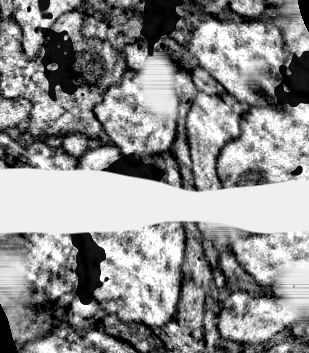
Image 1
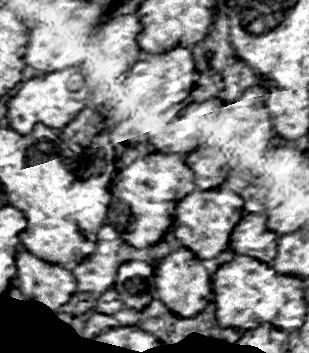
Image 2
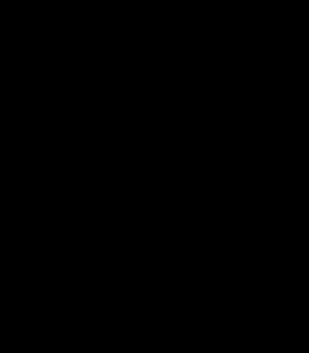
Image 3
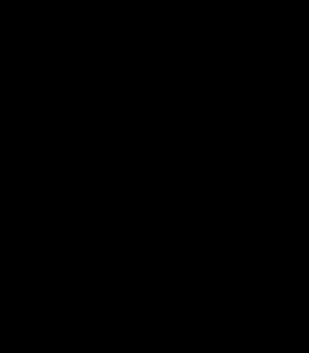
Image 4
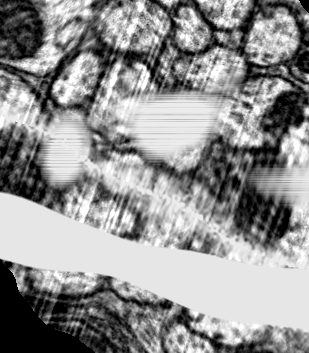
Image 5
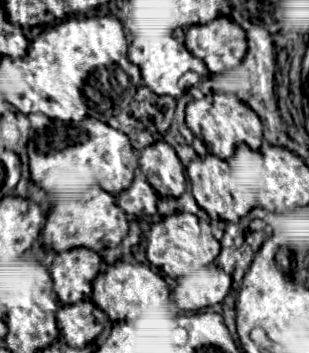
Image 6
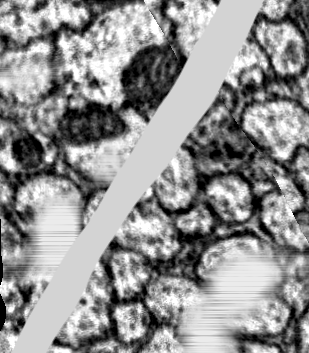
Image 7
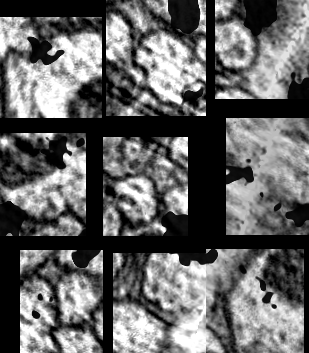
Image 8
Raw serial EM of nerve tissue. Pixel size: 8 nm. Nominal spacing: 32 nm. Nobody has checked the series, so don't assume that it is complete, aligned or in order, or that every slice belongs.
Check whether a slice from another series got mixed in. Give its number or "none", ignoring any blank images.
1

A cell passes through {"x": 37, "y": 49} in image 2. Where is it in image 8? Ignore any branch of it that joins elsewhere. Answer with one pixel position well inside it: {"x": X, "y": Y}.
{"x": 234, "y": 44}

